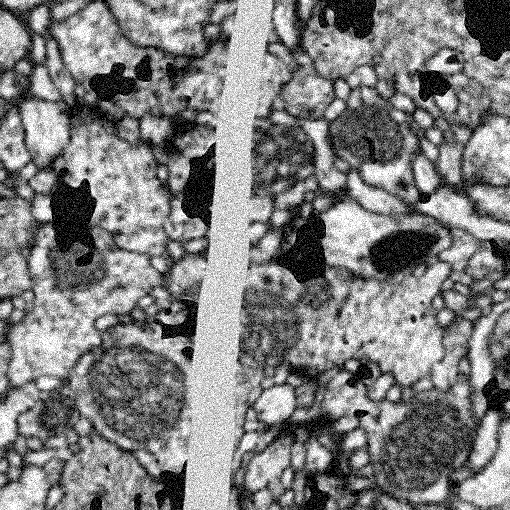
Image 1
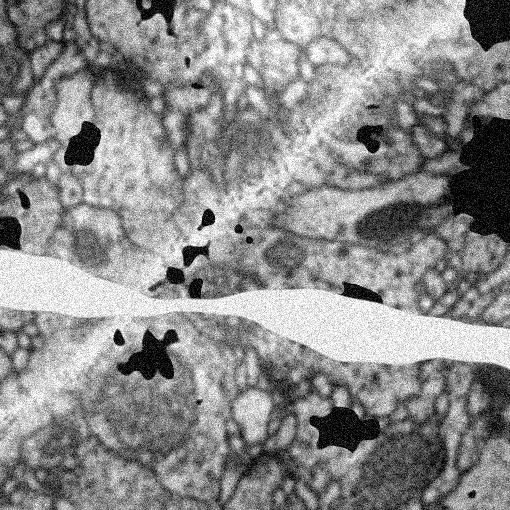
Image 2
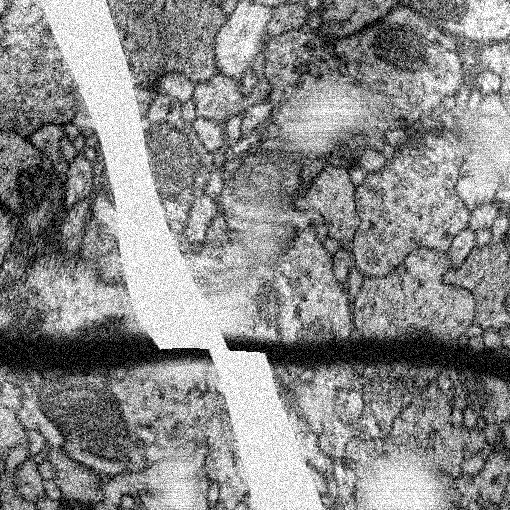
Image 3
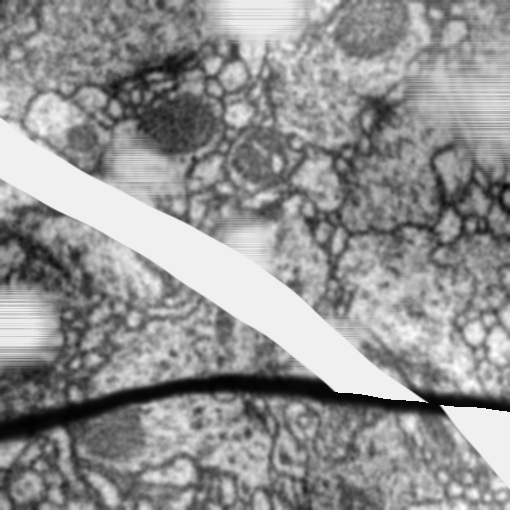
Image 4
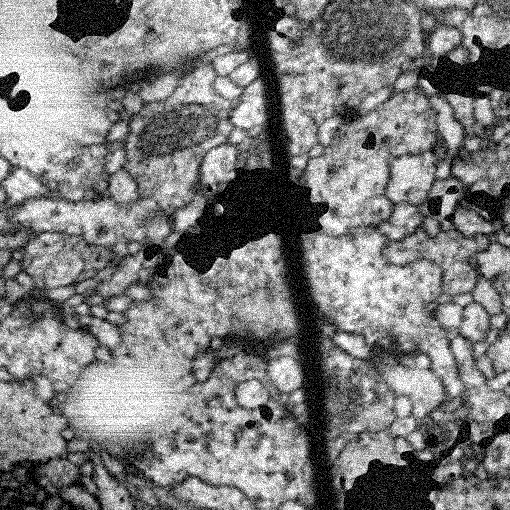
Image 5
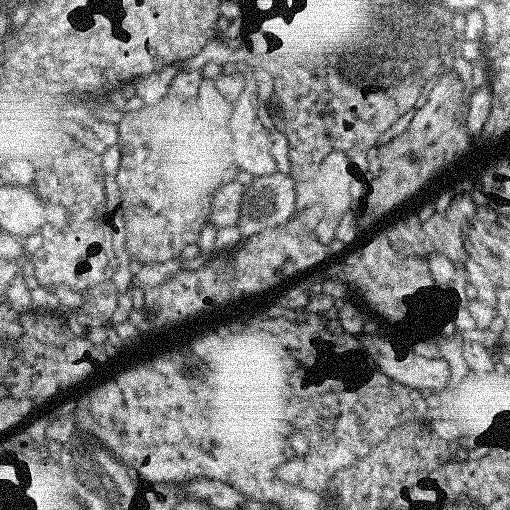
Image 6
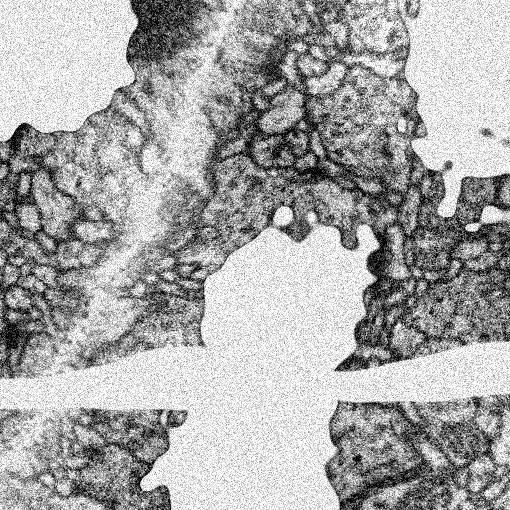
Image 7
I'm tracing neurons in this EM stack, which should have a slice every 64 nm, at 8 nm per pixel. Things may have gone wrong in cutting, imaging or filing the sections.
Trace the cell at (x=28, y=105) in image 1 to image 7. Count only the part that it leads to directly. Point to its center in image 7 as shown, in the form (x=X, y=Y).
(x=58, y=208)

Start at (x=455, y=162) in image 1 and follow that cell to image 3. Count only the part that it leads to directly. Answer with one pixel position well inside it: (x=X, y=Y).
(x=47, y=140)

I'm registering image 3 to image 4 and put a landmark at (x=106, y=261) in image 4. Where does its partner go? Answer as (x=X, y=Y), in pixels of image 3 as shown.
(x=68, y=313)

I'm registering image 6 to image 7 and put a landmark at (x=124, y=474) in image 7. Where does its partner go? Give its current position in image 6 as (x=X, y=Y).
(x=400, y=449)

